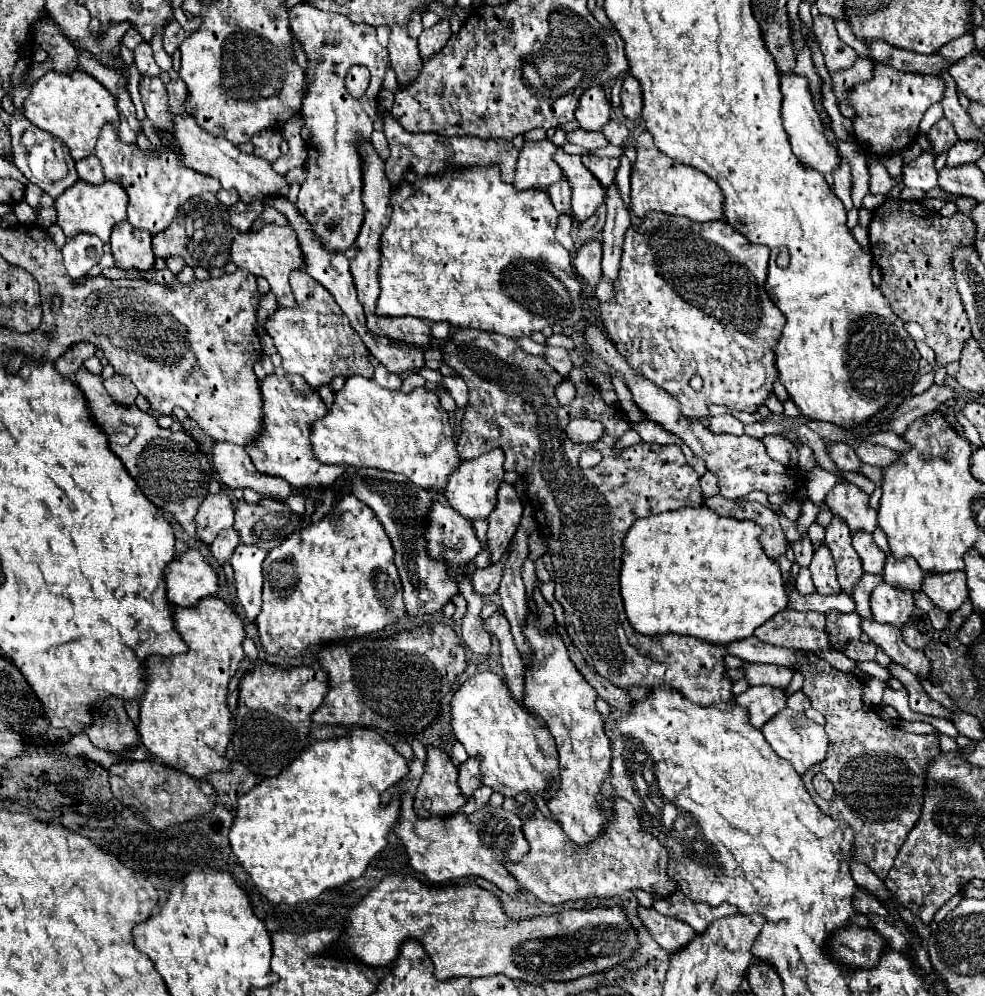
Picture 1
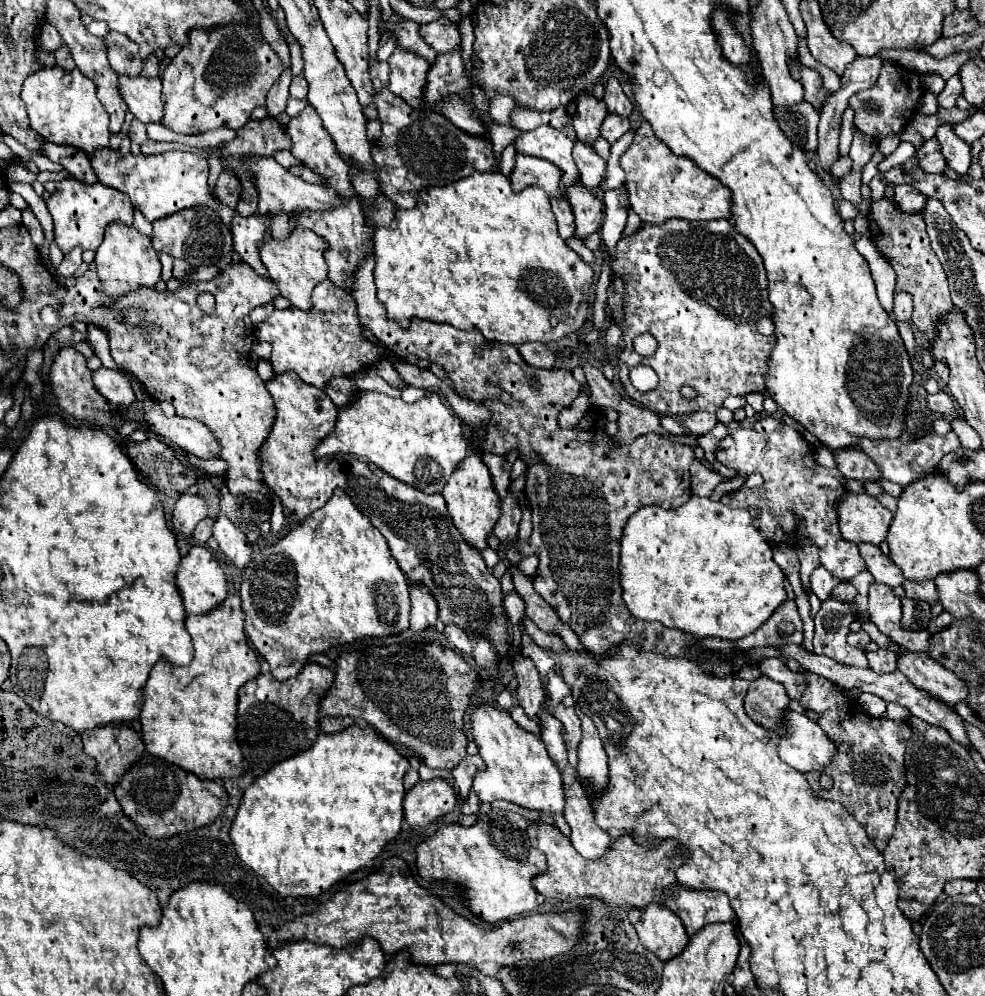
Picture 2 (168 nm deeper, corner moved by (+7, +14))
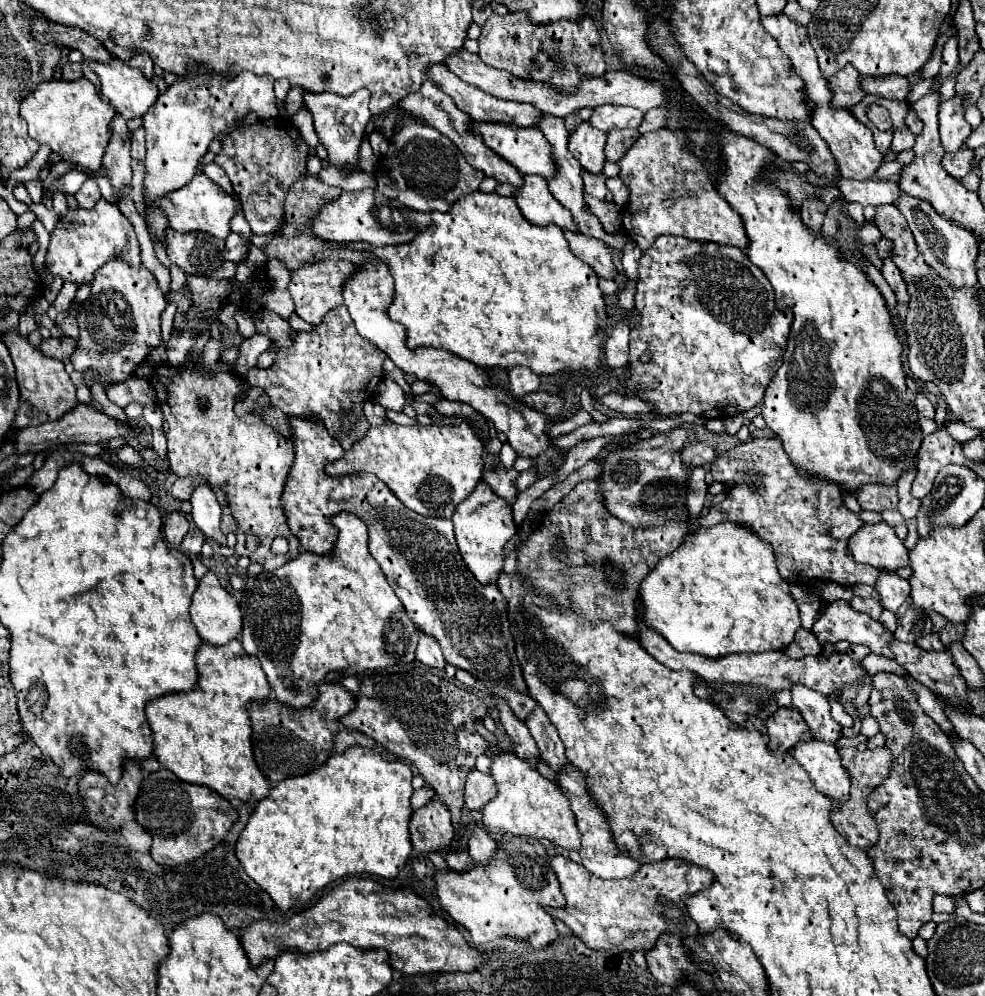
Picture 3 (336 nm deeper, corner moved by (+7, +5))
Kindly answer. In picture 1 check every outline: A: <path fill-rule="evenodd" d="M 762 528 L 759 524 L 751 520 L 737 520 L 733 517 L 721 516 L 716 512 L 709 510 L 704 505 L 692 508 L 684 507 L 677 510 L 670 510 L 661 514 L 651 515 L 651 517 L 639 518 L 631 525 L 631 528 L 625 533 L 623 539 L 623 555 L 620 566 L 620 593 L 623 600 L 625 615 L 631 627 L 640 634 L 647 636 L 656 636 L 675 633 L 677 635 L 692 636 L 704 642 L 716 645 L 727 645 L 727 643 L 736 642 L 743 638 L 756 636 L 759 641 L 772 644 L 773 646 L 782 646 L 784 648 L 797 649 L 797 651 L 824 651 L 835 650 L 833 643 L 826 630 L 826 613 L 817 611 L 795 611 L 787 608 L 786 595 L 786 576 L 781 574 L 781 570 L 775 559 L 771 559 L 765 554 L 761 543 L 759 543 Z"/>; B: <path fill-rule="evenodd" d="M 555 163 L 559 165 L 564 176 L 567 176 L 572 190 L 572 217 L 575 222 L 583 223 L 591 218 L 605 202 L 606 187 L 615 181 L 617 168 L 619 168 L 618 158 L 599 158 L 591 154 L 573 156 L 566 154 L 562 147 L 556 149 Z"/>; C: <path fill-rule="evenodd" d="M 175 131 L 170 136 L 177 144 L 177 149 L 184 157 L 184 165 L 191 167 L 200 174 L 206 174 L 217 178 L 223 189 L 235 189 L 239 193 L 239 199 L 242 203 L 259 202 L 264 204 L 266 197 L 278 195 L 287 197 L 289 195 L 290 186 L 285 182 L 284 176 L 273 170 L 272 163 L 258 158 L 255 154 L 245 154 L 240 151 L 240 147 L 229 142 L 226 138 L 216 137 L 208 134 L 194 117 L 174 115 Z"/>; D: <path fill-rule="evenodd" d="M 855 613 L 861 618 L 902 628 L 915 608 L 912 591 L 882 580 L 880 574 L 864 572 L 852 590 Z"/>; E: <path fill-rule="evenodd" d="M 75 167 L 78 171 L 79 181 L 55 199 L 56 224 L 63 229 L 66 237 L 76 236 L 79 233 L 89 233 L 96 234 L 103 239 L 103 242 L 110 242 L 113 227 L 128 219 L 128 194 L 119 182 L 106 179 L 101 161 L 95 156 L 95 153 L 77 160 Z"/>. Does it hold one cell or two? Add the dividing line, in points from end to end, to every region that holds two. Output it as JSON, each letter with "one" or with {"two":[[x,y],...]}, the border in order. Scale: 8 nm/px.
{"A":{"two":[[786,609],[779,610],[771,615],[753,631],[754,634]]},"B":{"two":[[582,157],[582,163],[605,187]]},"C":"one","D":{"two":[[881,578],[869,594],[869,606],[873,618]]},"E":{"two":[[80,179],[91,183],[102,182],[106,179]]}}

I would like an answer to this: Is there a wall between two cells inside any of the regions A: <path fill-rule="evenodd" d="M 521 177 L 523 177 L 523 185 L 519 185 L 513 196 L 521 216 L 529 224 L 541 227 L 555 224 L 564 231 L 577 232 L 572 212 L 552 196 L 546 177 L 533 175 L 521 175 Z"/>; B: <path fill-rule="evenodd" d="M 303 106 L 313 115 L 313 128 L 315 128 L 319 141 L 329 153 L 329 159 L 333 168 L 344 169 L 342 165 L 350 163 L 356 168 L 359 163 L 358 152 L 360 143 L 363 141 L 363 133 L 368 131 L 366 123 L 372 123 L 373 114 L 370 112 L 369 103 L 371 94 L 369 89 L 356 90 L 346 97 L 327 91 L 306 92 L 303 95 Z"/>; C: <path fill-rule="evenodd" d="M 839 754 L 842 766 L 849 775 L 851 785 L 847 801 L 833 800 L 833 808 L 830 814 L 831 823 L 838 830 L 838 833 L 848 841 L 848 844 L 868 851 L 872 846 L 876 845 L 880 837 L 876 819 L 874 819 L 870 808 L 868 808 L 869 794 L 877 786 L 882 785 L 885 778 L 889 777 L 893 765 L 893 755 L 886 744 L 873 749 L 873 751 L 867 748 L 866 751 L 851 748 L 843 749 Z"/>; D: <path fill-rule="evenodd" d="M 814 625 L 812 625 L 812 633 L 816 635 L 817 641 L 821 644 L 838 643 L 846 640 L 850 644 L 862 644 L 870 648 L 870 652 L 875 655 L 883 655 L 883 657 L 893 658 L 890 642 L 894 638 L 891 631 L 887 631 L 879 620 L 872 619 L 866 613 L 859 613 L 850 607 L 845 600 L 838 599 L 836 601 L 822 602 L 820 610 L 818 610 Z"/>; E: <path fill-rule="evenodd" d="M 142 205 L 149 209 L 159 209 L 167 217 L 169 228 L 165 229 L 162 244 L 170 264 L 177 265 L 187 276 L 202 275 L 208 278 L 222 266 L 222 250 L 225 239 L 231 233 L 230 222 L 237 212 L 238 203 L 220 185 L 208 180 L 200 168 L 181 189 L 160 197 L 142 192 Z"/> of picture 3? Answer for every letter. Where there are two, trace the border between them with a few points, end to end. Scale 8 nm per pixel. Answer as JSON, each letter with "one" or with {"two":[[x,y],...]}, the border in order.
{"A":"one","B":"one","C":"one","D":"one","E":{"two":[[169,228],[171,227],[180,232],[208,232],[224,240]]}}

